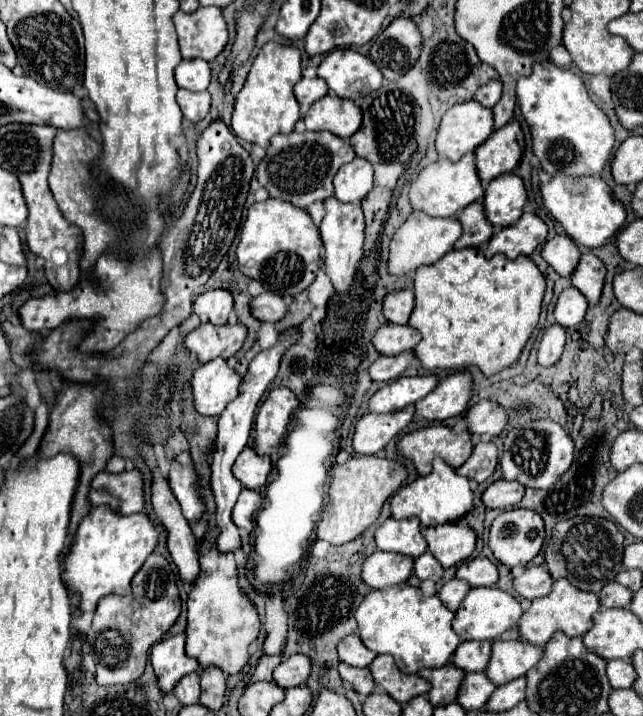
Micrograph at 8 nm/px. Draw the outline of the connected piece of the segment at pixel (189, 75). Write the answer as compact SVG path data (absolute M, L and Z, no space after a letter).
M193 58L193 60L181 60L179 66L175 68L175 80L179 88L191 90L191 92L201 92L207 90L209 86L209 64L205 60Z

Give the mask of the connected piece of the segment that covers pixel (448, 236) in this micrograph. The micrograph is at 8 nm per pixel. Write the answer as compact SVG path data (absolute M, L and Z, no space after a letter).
M413 210L403 226L395 232L391 240L391 254L389 254L389 272L391 274L411 274L423 264L435 264L441 260L449 250L453 250L455 240L461 236L459 218L431 218L425 212Z

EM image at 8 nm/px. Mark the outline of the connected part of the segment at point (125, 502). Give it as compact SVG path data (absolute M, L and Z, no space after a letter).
M139 470L111 474L101 472L91 482L89 500L93 506L107 504L123 514L143 512L145 496L143 496L143 474Z

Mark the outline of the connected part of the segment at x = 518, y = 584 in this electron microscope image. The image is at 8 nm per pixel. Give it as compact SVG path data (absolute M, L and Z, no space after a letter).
M529 566L521 576L515 578L513 586L523 598L535 600L535 598L547 596L547 592L551 592L553 578L545 566Z

